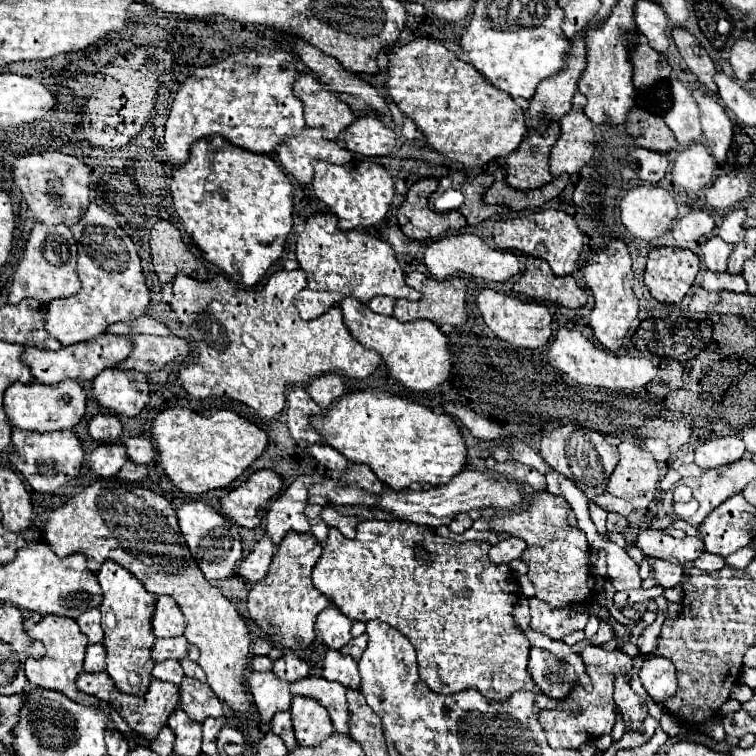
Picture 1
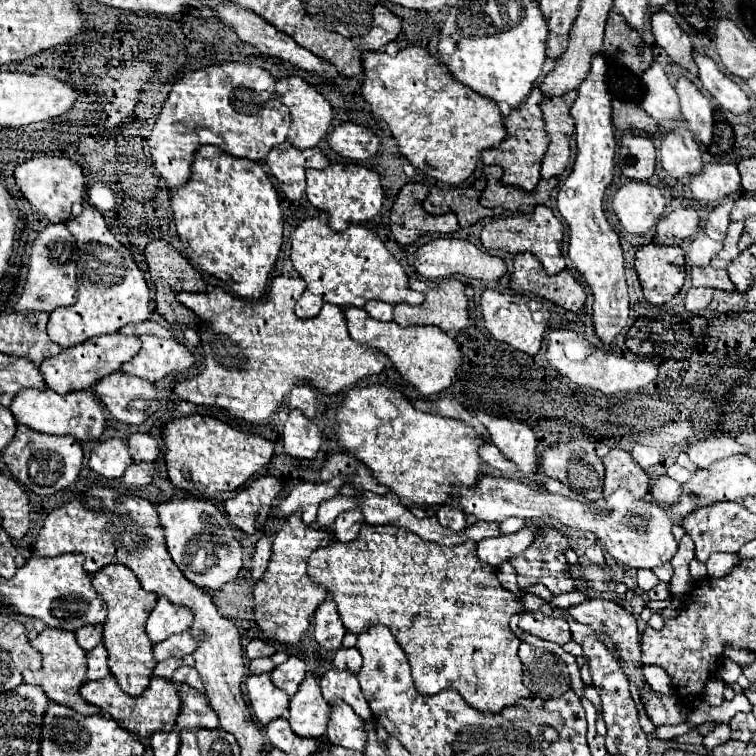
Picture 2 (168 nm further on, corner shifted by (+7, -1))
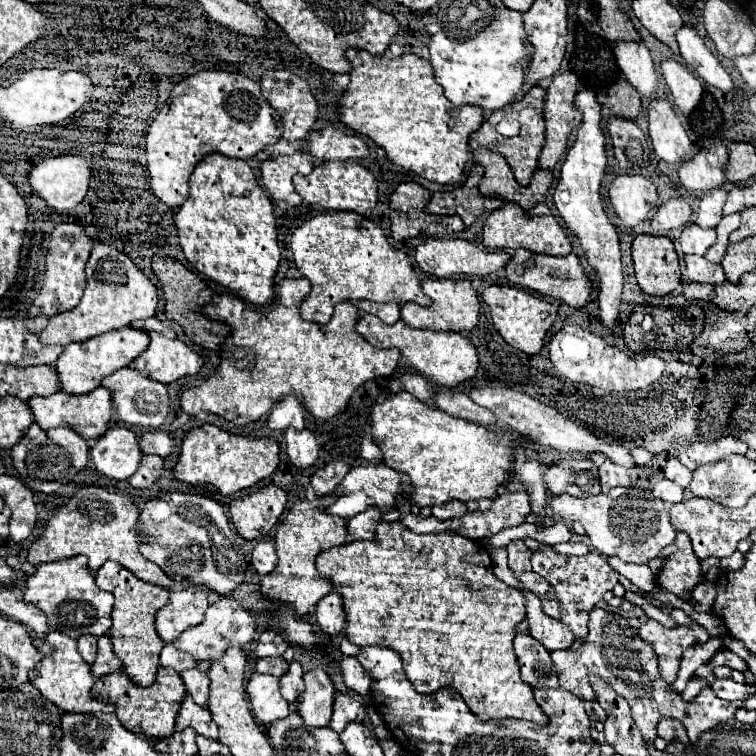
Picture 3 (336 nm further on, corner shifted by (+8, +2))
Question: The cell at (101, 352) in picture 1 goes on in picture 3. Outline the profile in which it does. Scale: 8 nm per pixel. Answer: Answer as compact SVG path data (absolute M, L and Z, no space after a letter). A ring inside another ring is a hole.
M134 327L108 331L108 333L102 333L100 337L92 337L88 341L68 345L56 361L58 375L62 379L62 391L66 391L70 395L82 395L82 393L94 391L102 383L104 377L112 375L114 371L118 371L122 367L128 367L142 351L146 351L148 345L150 345L148 333L138 331Z

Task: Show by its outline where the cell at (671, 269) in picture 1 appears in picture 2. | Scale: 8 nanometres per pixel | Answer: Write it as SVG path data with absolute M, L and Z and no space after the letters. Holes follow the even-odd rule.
M641 246L635 254L635 270L645 298L661 306L669 302L683 286L685 256L679 246Z

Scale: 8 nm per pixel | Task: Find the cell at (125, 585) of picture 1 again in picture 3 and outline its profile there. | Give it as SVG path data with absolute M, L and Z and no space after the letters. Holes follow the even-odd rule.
M106 561L98 571L96 571L96 585L108 593L114 595L114 611L112 611L112 629L110 629L110 639L114 645L114 653L124 661L124 671L130 675L130 679L140 685L148 687L156 679L158 671L158 655L164 647L164 641L158 637L154 629L154 615L156 611L168 603L170 591L166 587L154 585L140 581L134 577L128 569L118 567L114 561Z

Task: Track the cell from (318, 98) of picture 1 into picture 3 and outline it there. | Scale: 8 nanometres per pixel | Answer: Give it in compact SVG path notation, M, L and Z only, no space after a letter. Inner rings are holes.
M268 71L262 81L260 81L260 89L264 99L270 103L272 109L276 109L280 121L282 121L282 137L280 141L276 141L274 145L264 149L266 157L278 157L278 155L292 155L294 151L302 149L302 145L306 143L308 131L316 121L318 115L318 103L314 99L314 95L310 93L310 87L304 79L300 79L298 75L290 73L290 71Z

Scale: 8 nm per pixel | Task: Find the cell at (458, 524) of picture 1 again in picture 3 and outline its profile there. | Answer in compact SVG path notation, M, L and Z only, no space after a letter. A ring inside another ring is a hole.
M446 501L442 505L436 505L432 507L432 515L440 521L448 521L448 519L454 519L454 517L462 517L466 515L466 505L462 501Z

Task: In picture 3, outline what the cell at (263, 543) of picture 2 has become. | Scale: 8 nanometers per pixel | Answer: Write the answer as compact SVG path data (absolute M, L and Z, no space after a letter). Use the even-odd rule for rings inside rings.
M260 541L252 553L252 565L258 571L258 575L272 573L276 563L278 563L278 555L274 549L274 541Z

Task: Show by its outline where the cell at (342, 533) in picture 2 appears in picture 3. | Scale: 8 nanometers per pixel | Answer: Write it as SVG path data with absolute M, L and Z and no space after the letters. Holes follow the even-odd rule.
M368 507L366 511L358 513L356 517L348 519L348 533L354 539L374 539L374 531L382 521L382 513L376 507Z

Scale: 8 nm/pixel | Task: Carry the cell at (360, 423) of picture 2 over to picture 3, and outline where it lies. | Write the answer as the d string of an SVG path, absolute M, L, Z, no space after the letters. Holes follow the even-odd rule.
M406 391L388 395L382 403L372 403L370 421L374 443L384 453L384 465L410 477L414 485L412 501L420 507L440 505L450 499L458 499L464 503L472 499L492 499L496 497L498 487L506 485L512 479L510 463L514 463L514 451L510 451L510 443L506 443L506 435L502 435L502 431L494 431L494 427L446 415L444 411L428 407Z

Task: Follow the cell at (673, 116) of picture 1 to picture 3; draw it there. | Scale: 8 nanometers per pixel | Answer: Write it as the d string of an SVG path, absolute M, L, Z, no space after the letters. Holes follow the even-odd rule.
M622 41L610 43L610 47L614 51L620 71L642 97L652 97L654 93L658 93L658 75L654 71L650 51L646 49L644 43Z

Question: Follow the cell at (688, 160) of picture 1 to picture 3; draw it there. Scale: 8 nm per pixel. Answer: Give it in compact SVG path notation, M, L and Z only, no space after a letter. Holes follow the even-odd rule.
M658 97L650 101L646 111L648 111L648 135L660 159L664 159L666 163L682 163L696 155L696 147L688 139L668 99Z

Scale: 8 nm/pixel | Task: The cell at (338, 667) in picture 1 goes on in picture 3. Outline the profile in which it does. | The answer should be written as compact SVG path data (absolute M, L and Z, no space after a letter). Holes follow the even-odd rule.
M338 693L336 701L334 701L334 715L330 721L330 727L336 733L342 733L346 729L346 723L362 723L362 719L366 719L366 705L362 703L360 697L350 695L350 693Z

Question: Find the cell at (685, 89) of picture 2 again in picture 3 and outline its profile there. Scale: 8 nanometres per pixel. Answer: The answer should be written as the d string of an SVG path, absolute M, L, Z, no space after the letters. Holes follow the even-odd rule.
M676 59L662 61L662 75L666 79L666 85L674 97L674 103L680 107L684 115L690 115L694 107L700 103L702 97L702 83L698 77L684 67L684 63L678 63Z

